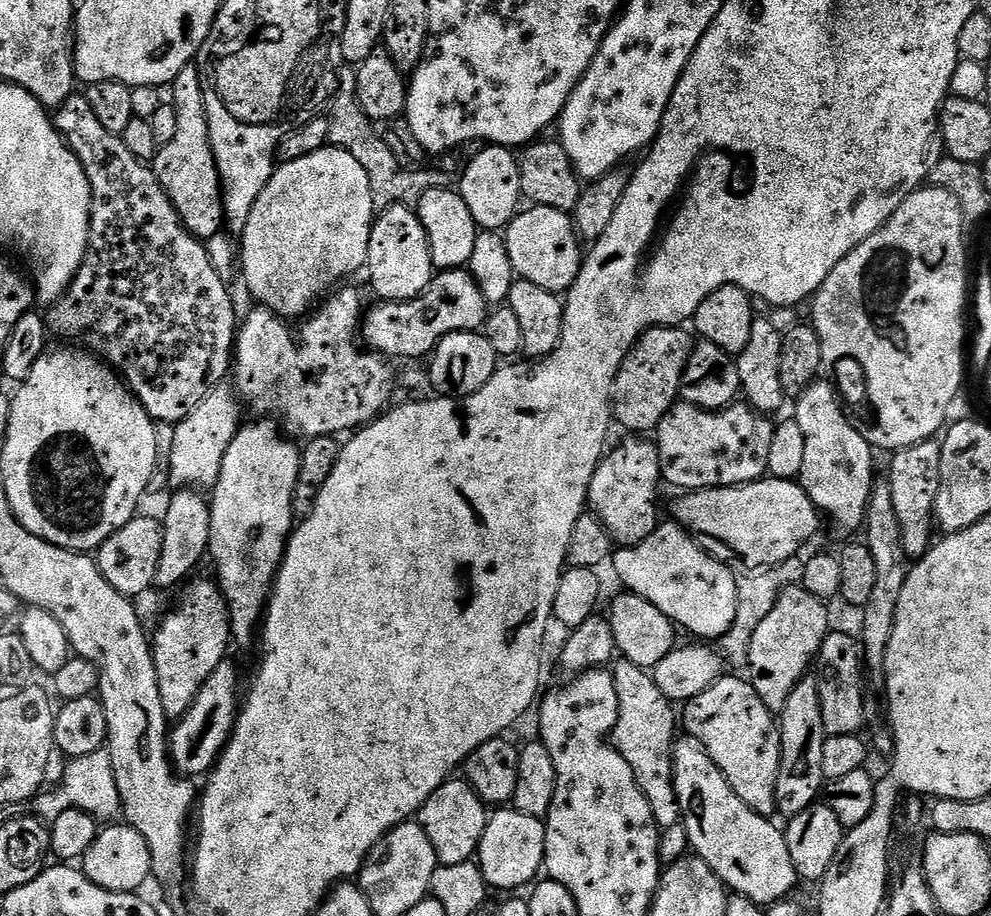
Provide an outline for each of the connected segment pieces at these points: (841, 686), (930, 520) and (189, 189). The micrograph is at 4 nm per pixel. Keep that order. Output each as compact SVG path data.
M829 631L820 647L820 655L814 661L814 675L822 702L822 726L825 737L842 734L860 736L863 728L866 728L864 718L866 665L861 641L850 634Z
M935 439L922 442L918 446L899 449L895 453L892 465L888 468L886 479L894 490L894 510L898 513L898 522L902 522L902 546L910 558L919 558L928 553L934 543L934 513L938 486L940 485L940 467L942 454L940 444Z
M195 63L188 64L170 85L170 102L178 114L178 134L169 144L157 151L154 171L158 182L166 190L170 202L176 207L180 221L201 241L208 242L225 227L224 191L220 188L220 175L214 150L210 144L210 126L206 114L204 76Z

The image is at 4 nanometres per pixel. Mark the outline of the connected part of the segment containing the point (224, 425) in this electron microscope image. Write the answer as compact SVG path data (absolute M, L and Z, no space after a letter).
M225 382L216 385L198 407L173 427L168 468L175 487L215 487L220 478L222 458L242 424L240 408L242 406L233 387Z

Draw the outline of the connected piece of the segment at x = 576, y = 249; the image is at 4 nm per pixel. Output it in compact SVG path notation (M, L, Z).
M539 206L529 209L529 212L524 210L516 215L503 233L510 262L519 279L534 282L534 286L542 286L542 290L567 293L586 263L586 252L585 249L580 249L582 241L576 225L571 215L562 210Z

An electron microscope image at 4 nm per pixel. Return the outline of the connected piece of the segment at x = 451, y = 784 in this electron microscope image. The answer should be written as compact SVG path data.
M450 778L441 788L434 790L434 794L430 794L430 798L418 813L418 823L424 827L426 838L430 838L430 842L434 846L437 861L446 866L458 866L458 862L466 862L475 857L476 851L480 848L482 834L486 830L490 815L484 800L473 790L472 785L468 783L467 779L456 779Z

